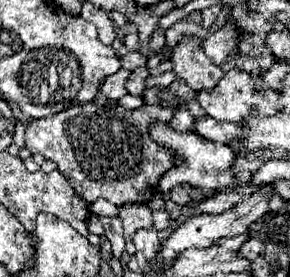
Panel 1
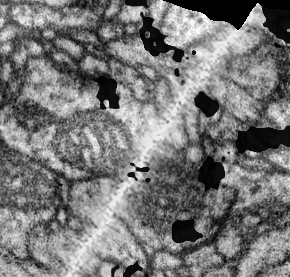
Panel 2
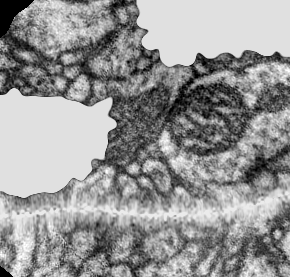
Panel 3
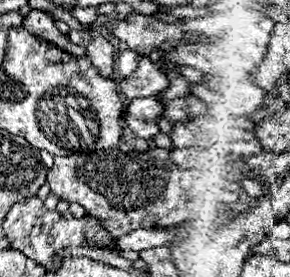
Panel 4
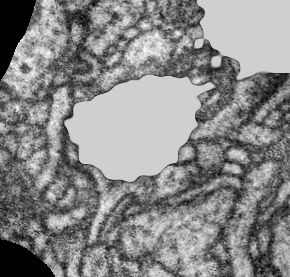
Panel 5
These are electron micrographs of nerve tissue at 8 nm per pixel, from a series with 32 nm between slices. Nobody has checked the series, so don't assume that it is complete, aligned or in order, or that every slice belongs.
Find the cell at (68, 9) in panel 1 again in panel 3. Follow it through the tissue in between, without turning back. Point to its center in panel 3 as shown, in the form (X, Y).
(264, 180)

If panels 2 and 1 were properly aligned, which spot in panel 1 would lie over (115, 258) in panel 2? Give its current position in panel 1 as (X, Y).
(52, 208)

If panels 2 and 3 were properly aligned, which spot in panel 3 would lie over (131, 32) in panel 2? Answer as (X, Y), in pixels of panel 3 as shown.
(282, 224)

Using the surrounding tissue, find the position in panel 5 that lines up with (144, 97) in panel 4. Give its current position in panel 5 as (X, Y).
(194, 157)

